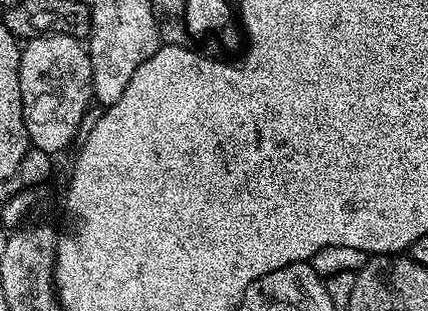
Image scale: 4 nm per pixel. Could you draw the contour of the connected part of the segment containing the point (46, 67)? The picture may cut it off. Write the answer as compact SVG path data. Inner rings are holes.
M65 34L27 39L20 51L20 91L29 143L37 150L59 155L59 150L77 141L84 113L94 102L87 45L81 39Z

